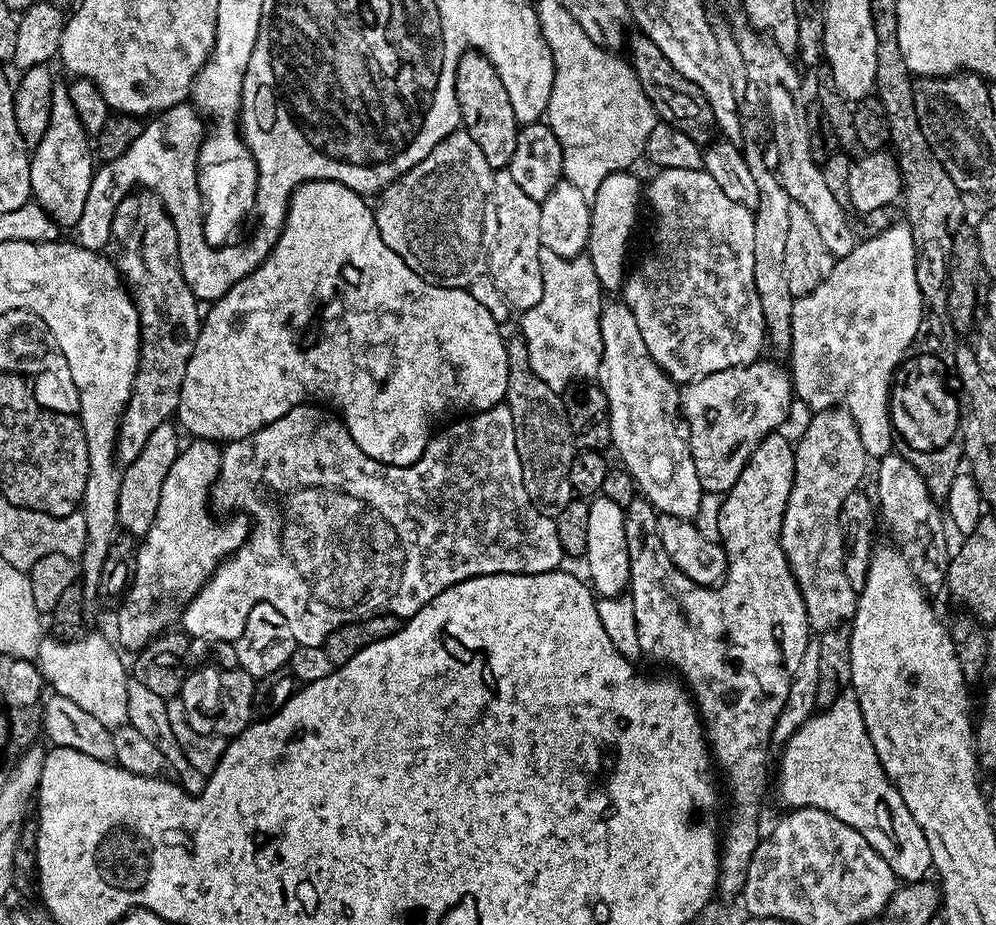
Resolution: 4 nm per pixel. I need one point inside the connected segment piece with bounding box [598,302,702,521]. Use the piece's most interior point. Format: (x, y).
(643, 402)

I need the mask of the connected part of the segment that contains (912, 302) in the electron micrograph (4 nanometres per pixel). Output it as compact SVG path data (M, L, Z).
M893 222L877 237L860 240L849 256L841 256L833 263L830 274L818 287L792 301L790 379L795 399L809 404L812 410L839 406L849 412L870 458L886 456L893 451L894 431L890 415L892 376L918 334L923 313L922 294L916 277L916 247L912 241L912 229L904 222Z

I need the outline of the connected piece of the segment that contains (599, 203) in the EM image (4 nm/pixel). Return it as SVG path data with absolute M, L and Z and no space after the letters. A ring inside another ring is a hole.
M631 171L612 172L598 186L596 196L590 202L592 217L590 218L590 234L588 235L588 247L586 254L592 260L594 274L598 274L598 282L605 293L621 291L626 275L626 264L624 259L628 256L628 243L632 240L632 231L636 228L636 215L642 212L642 180L636 176L631 176Z

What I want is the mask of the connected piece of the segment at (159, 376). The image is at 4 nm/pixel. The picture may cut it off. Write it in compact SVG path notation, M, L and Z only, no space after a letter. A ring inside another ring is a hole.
M136 190L124 197L114 214L112 235L117 241L120 239L120 244L124 247L120 252L120 260L118 259L118 271L126 281L140 315L140 365L134 378L130 402L126 406L124 417L120 419L120 432L116 436L117 457L127 462L142 454L142 446L146 446L146 440L150 438L150 434L154 434L154 430L158 430L158 426L169 423L176 416L182 394L182 378L186 378L186 362L190 362L190 354L194 354L194 346L198 342L202 308L182 274L174 222L155 191Z

